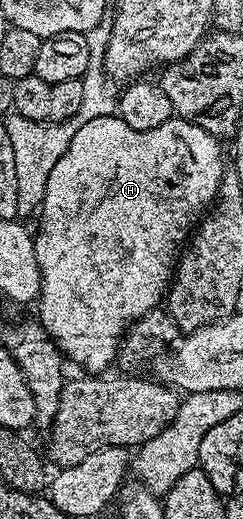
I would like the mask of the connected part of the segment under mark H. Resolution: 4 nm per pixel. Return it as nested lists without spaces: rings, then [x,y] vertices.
[[[113,115],[111,117],[99,117],[98,119],[90,119],[90,123],[78,130],[74,135],[74,139],[70,139],[70,147],[66,147],[66,155],[62,155],[62,159],[58,159],[58,163],[54,166],[54,171],[50,171],[50,179],[46,179],[46,195],[44,201],[40,205],[38,210],[38,218],[40,217],[40,230],[35,230],[34,240],[36,243],[36,254],[38,255],[38,271],[40,272],[40,296],[38,298],[38,306],[40,305],[40,319],[39,324],[43,327],[43,330],[51,337],[51,340],[63,351],[63,354],[76,365],[81,365],[81,370],[87,371],[92,375],[100,375],[105,372],[104,369],[111,361],[117,360],[120,352],[120,342],[124,340],[125,333],[135,323],[135,321],[142,315],[146,315],[152,309],[157,308],[165,300],[166,294],[171,286],[172,278],[174,276],[174,270],[176,268],[177,260],[185,248],[186,242],[189,240],[190,234],[195,230],[198,222],[203,218],[206,207],[211,206],[216,200],[216,192],[218,187],[222,183],[224,174],[226,172],[226,153],[220,150],[221,142],[212,134],[206,132],[201,125],[196,125],[192,121],[185,121],[183,117],[177,117],[173,115],[169,121],[162,123],[162,127],[154,127],[154,131],[134,131],[134,127],[130,127],[119,117],[119,115]]]

